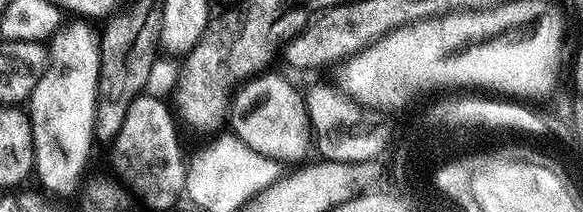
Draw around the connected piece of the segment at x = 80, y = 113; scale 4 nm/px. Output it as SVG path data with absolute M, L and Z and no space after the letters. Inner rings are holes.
M73 20L73 23L62 25L61 29L48 39L47 51L49 53L49 62L43 72L39 84L35 84L35 88L31 92L27 103L27 113L29 116L29 123L31 124L31 132L33 133L33 169L35 171L35 178L41 181L40 189L53 194L71 194L75 190L78 191L79 182L77 180L81 176L85 165L89 162L89 149L92 148L93 142L95 143L95 127L97 125L97 81L99 80L99 68L101 61L99 60L99 48L101 47L101 39L96 29L92 30L90 23L85 20Z

